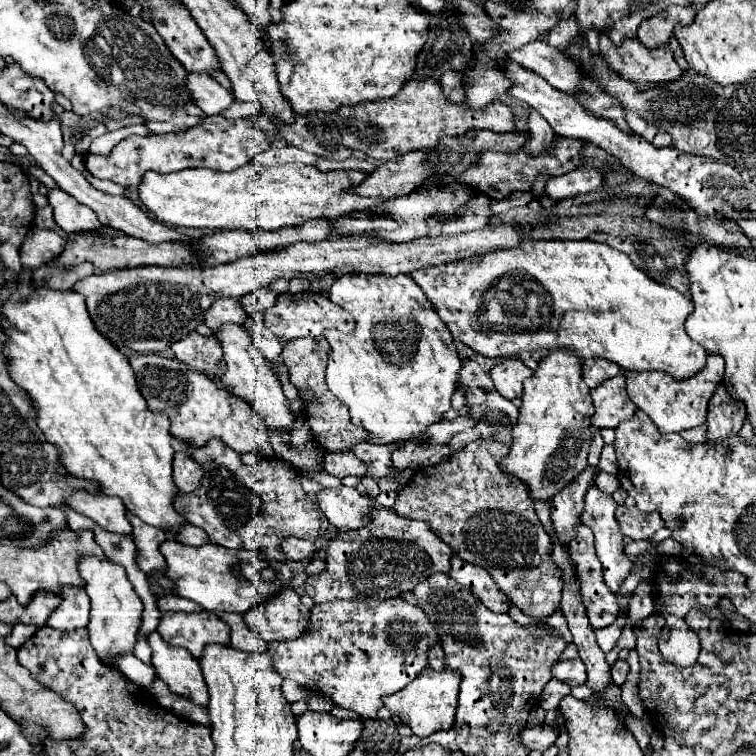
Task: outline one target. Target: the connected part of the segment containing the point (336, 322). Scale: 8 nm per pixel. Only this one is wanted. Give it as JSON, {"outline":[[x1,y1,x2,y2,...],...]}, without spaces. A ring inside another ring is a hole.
{"outline":[[307,292,305,296,279,296,277,304,265,310,265,326,279,338,279,340,291,340,291,338,303,338,303,336,321,336,323,330,335,328,339,332,353,332,355,320,349,312,345,312,341,306,335,306,327,294,323,292]]}

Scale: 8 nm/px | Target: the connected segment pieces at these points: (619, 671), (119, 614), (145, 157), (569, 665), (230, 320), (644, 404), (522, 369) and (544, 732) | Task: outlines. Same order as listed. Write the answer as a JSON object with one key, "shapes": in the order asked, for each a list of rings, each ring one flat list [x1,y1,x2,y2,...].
{"shapes":[[[617,660,617,662,613,664,613,668,611,668,613,684,615,684,615,686,621,686,621,684,625,682,625,678,627,678,627,672,629,672,629,664,623,662,623,660]],[[85,558,81,562,81,578,85,578,85,592,91,598,91,622,89,622,89,638,97,652,97,656,111,668,117,668,117,656,131,654,137,642,137,632,141,626,143,602,133,590,133,584,127,580,123,566,115,562,101,562,99,558]],[[207,116,201,124,183,130,183,132,171,132,171,134,151,134,151,136,129,136,121,140,109,156,95,156,85,154,85,166,87,170,103,180,113,180,123,186,139,186,143,180,143,174,149,170,155,172,179,172,185,168,213,168,221,172,235,170,249,160,253,160,255,154,267,150,271,144,265,140,265,134,255,128,253,120,225,120,223,116]],[[573,658,573,660,565,660,565,662,555,662,553,676,559,678,561,682,569,684,569,686,579,686,579,684,587,682,585,664,581,662,581,658]],[[221,298,205,312,205,324,213,332,219,332,223,324,243,324,245,320,245,308,235,298]],[[709,354,705,370,701,370,701,374,689,378,687,382,673,382,673,378,669,378,669,374,661,374,661,372,625,374,627,376,627,394,635,402,635,406,653,420,653,424,659,428,659,432,663,432,663,434,683,432,683,430,705,424,709,400,715,394,715,388,721,384,721,374,723,374,721,358,713,358,713,354]],[[505,360,491,368,491,378,499,394,503,394,507,400,521,398,523,392,523,380,533,374,531,368,527,368,521,360]],[[541,724,535,728,525,728,521,732,521,744,525,744,531,750,547,750,551,744,555,744,559,732,549,726,549,724]]]}

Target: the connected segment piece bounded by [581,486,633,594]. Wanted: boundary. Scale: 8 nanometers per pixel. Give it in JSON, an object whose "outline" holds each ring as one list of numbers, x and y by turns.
{"outline":[[593,486,593,488,587,490,587,496,585,496,585,510,583,510,583,514,581,514,581,522,583,522,585,526,589,526,589,528,593,530,593,534,595,534,597,556,599,556,599,560,601,560,601,564,603,564,603,572,605,572,605,584,609,586,609,590,611,590,613,594,619,592,623,580,629,576,629,572,631,572,631,568,633,568,631,560,629,560,629,558,625,556,625,552,623,552,623,546,625,546,625,544,623,544,623,538,621,538,621,530,619,530,619,526,617,526,617,522,615,522,615,518,613,518,615,510,617,510,617,504,615,504,615,500,613,500,611,496,603,494,597,486]]}

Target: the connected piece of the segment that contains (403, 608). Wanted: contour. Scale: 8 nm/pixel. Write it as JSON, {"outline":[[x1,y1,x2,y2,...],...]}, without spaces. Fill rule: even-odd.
{"outline":[[389,598,385,602,367,600,333,600,325,604,315,604,311,610,309,630,297,638,297,642,273,642,269,646,269,656,273,658,275,670,281,678,295,680,299,686,325,694,335,706,347,708,359,714,361,720,377,718,377,710,383,706,383,696,403,690,419,672,427,666,427,650,437,644,435,628,431,626,425,612,403,598]]}

